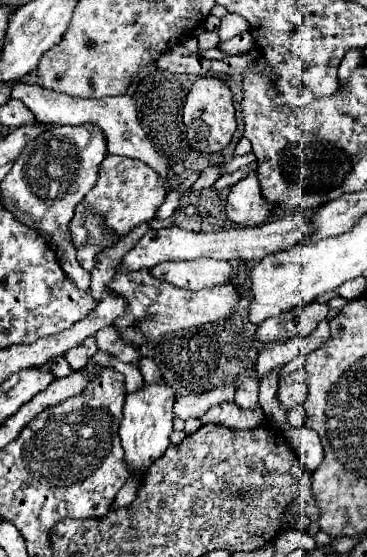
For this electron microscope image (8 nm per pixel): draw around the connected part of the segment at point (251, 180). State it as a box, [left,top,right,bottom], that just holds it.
[225,172,273,228]

